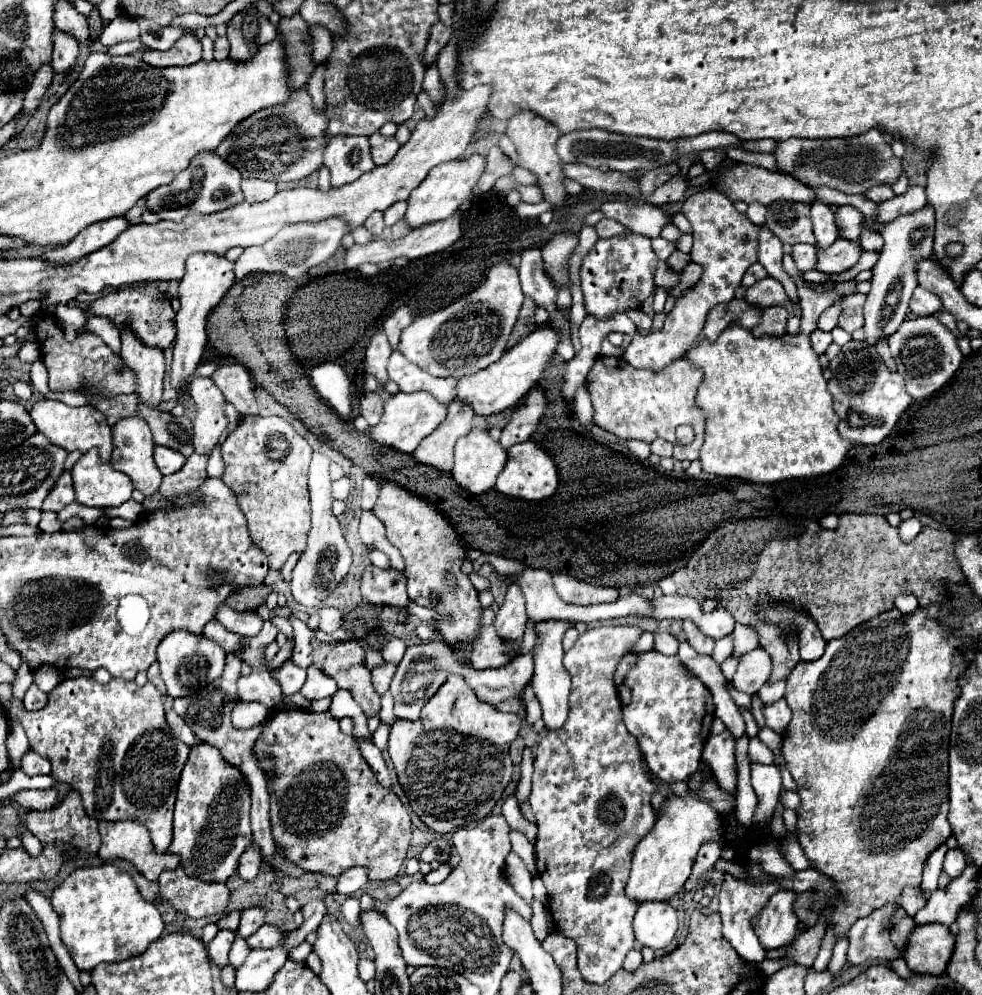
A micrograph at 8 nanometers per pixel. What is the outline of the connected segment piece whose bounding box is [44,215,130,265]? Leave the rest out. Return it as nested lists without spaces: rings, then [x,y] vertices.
[[[112,217],[112,219],[104,219],[98,221],[96,225],[88,225],[88,229],[84,229],[84,233],[78,233],[68,245],[60,245],[56,249],[48,249],[44,253],[44,259],[50,263],[74,263],[80,257],[102,249],[104,245],[112,243],[122,231],[126,231],[130,227],[128,219],[122,217]]]

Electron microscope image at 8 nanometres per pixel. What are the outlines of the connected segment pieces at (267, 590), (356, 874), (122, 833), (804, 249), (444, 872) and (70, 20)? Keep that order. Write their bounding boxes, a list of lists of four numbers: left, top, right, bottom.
[[226,583,273,611],[336,867,368,895],[98,821,180,881],[792,243,816,271],[424,863,452,883],[56,1,90,43]]

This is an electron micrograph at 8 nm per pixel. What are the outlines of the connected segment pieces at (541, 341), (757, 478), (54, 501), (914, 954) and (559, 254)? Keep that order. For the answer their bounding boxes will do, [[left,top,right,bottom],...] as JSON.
[[456,327,558,417],[686,287,854,483],[42,471,74,511],[904,925,956,975],[544,231,578,289]]

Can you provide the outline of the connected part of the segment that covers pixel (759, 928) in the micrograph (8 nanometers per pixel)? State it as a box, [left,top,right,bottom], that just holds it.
[756,889,798,951]

